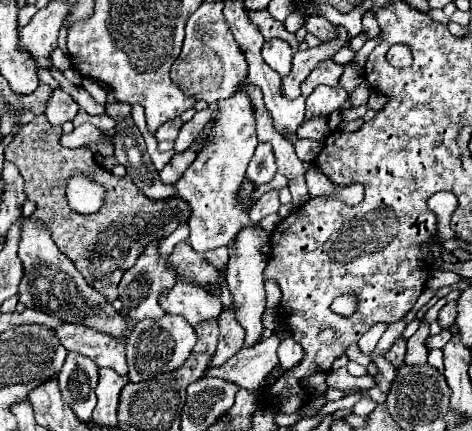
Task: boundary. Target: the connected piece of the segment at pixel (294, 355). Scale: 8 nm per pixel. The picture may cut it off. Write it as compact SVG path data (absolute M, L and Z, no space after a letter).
M282 338L280 346L278 346L278 360L280 360L282 370L286 372L288 368L296 366L300 362L300 356L304 356L302 348L292 338Z

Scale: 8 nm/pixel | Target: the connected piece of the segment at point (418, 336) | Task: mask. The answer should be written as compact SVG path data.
M420 320L420 328L416 334L408 340L408 352L406 352L406 364L424 364L428 350L424 348L424 336L430 334L430 324Z

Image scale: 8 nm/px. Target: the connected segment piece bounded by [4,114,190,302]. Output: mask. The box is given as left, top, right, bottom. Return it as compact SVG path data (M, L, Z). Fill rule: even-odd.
M40 114L14 136L4 150L4 156L18 166L22 178L26 180L26 196L38 206L32 216L44 220L52 228L52 238L60 252L72 258L84 280L112 302L118 298L116 286L120 278L128 268L134 266L144 244L148 244L148 240L172 234L178 228L178 222L188 220L190 208L182 198L154 204L144 196L144 192L138 190L136 184L132 184L130 176L116 178L114 174L104 172L104 168L94 162L90 150L64 148L60 144L60 134L62 128L48 124L46 116ZM74 170L88 172L92 180L100 180L100 184L104 184L106 202L100 212L92 216L80 216L68 208L64 200L64 184Z

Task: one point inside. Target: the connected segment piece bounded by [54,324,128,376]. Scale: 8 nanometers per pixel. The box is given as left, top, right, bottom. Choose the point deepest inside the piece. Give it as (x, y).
(108, 351)

